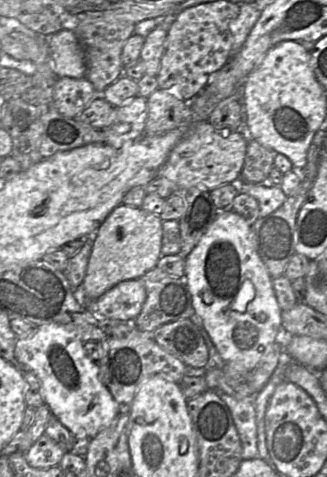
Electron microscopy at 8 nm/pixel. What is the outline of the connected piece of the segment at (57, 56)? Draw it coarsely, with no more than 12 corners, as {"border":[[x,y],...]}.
{"border":[[73,31],[50,37],[58,78],[86,76],[84,53]]}

